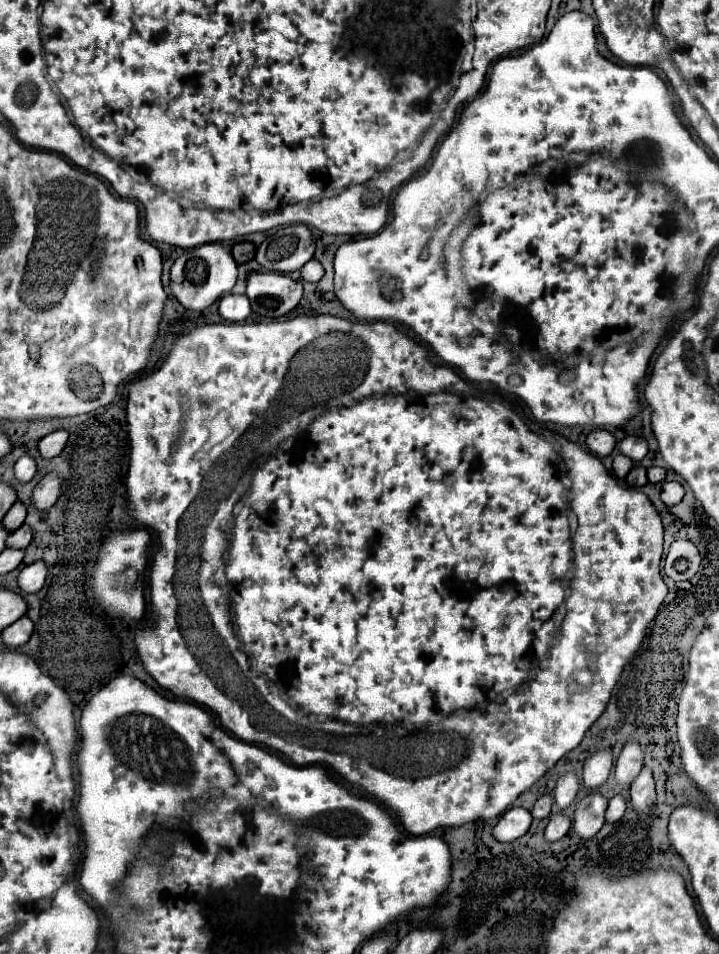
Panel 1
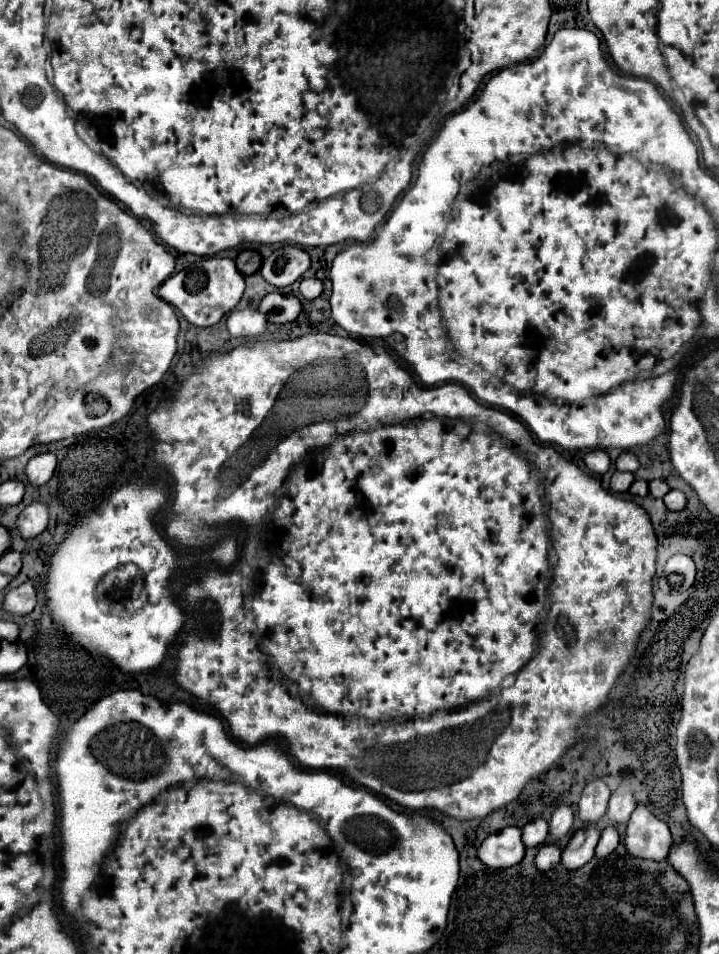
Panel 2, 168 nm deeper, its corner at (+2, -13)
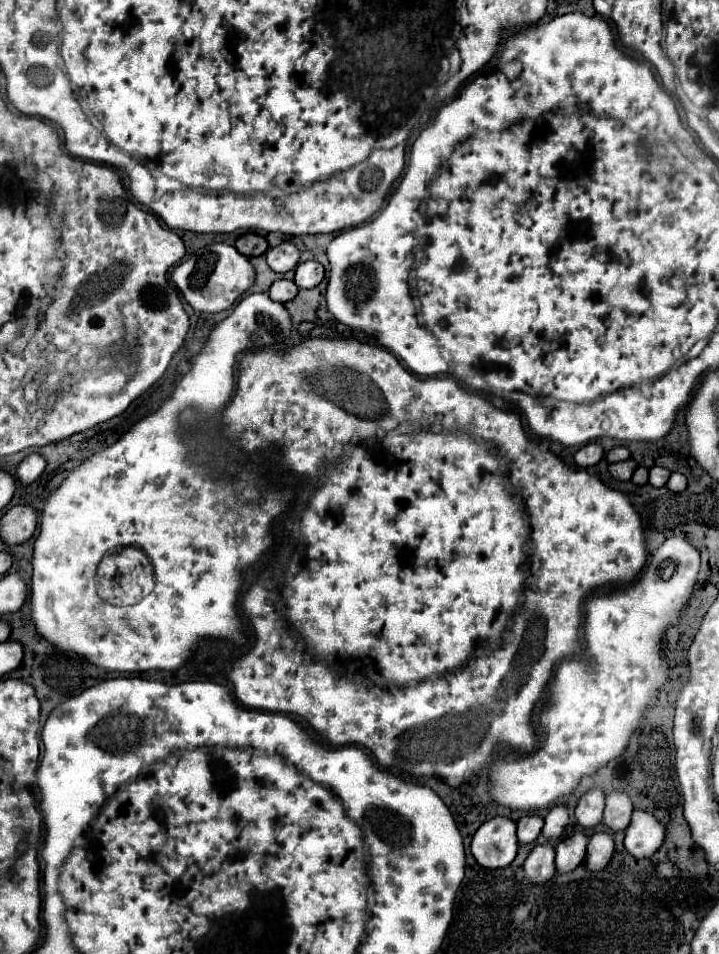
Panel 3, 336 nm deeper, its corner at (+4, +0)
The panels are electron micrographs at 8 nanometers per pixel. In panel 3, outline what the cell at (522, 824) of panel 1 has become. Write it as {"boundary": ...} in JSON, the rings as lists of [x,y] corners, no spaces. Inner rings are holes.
{"boundary":[[[507,817],[485,821],[473,835],[471,853],[485,869],[505,869],[517,855],[515,821]]]}

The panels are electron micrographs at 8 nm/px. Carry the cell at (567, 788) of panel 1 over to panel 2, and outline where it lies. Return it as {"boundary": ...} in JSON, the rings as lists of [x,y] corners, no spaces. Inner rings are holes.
{"boundary":[[[561,802],[549,820],[549,834],[555,840],[559,840],[571,830],[571,826],[573,826],[573,810],[567,802]]]}

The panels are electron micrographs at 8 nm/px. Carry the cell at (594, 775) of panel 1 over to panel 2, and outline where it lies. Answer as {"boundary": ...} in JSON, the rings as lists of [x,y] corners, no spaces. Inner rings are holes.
{"boundary":[[[591,780],[587,782],[587,786],[583,788],[583,794],[581,794],[581,800],[579,800],[579,816],[581,820],[593,824],[597,822],[605,810],[607,810],[607,802],[609,802],[609,788],[603,780]]]}

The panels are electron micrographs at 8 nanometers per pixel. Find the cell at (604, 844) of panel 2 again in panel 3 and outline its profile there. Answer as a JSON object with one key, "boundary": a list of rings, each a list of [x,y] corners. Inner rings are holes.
{"boundary":[[[595,833],[589,839],[587,845],[587,853],[585,853],[585,867],[589,871],[603,871],[603,867],[607,867],[607,863],[611,861],[613,855],[613,839],[607,833]]]}

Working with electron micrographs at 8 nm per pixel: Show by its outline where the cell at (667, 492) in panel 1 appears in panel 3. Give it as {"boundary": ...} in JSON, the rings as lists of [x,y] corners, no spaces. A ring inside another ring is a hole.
{"boundary":[[[671,473],[669,481],[667,481],[667,489],[681,493],[685,487],[687,487],[687,477],[683,473]]]}

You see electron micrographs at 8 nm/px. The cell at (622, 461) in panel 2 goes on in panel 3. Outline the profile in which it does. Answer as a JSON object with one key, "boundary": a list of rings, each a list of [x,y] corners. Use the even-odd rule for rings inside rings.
{"boundary":[[[613,447],[607,455],[605,455],[605,459],[607,459],[607,463],[619,463],[619,461],[625,461],[625,459],[629,459],[629,449],[627,447]]]}

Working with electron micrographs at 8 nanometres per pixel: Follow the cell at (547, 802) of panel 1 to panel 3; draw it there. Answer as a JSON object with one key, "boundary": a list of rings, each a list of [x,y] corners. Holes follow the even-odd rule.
{"boundary":[[[525,815],[517,821],[517,839],[519,843],[533,843],[541,833],[543,819],[537,815]]]}

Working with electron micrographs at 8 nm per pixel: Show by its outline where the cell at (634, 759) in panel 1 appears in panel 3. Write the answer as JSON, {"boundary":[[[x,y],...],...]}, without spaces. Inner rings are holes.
{"boundary":[[[613,791],[611,795],[607,795],[603,825],[609,829],[609,833],[619,833],[619,831],[623,833],[631,823],[631,813],[633,813],[631,799],[619,791]]]}

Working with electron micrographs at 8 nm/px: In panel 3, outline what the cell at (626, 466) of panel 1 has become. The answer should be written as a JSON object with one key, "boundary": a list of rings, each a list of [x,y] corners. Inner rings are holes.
{"boundary":[[[633,459],[609,465],[609,473],[613,475],[613,479],[619,479],[619,481],[629,481],[635,469],[637,469],[637,463]]]}

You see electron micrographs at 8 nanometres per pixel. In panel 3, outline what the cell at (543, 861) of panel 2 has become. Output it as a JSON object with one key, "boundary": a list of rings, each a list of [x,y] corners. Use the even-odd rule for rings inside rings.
{"boundary":[[[549,843],[537,845],[527,855],[523,863],[523,873],[531,885],[543,885],[555,875],[555,849]]]}

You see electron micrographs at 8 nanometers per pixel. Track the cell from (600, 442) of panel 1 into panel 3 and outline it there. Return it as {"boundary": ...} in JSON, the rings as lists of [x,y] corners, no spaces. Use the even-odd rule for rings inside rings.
{"boundary":[[[587,443],[575,453],[575,463],[579,467],[591,467],[591,465],[597,465],[601,457],[603,457],[603,447],[597,443]]]}

